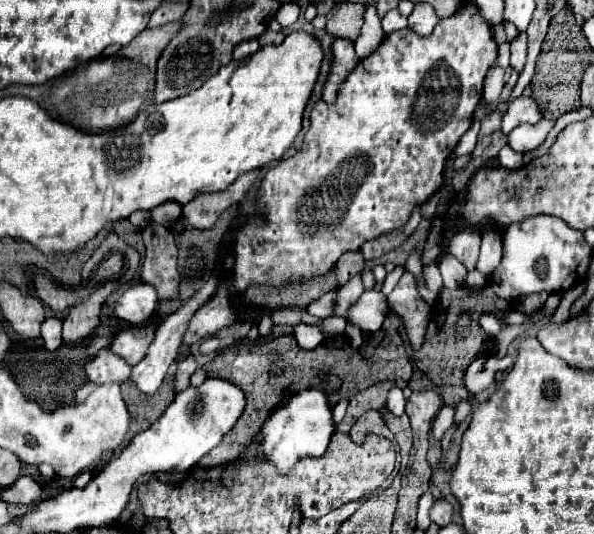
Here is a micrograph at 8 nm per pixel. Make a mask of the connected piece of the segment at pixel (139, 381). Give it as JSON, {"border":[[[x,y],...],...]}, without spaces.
{"border":[[[217,274],[211,276],[209,282],[205,282],[203,290],[199,290],[183,308],[179,308],[175,314],[167,316],[167,318],[163,320],[163,324],[157,326],[155,338],[153,338],[153,342],[151,342],[151,346],[149,346],[145,358],[143,358],[137,366],[133,366],[133,370],[131,370],[131,382],[135,384],[135,388],[137,388],[141,394],[155,394],[155,392],[157,392],[157,388],[161,386],[161,382],[163,382],[163,378],[165,378],[165,372],[167,372],[169,364],[177,358],[183,332],[187,330],[187,320],[195,314],[197,308],[201,308],[201,306],[211,298],[211,294],[215,292],[215,288],[217,288]]]}

